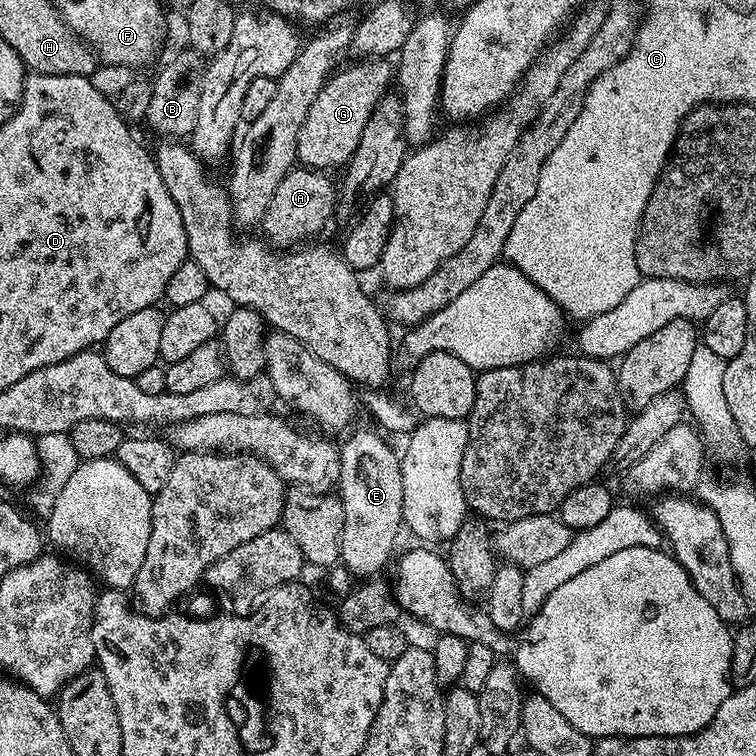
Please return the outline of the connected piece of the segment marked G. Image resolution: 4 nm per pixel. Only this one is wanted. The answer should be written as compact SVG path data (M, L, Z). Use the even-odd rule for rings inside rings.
M360 58L352 63L356 64L341 72L332 72L318 98L314 98L314 106L310 106L306 122L302 122L302 130L298 130L296 158L303 167L333 170L347 165L354 150L358 150L358 138L362 138L362 130L366 122L370 122L370 114L374 114L374 106L393 83L394 68L391 63L388 65L387 59Z

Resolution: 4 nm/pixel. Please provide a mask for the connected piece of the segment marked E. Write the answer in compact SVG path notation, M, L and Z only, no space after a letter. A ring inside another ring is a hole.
M360 428L348 436L340 450L338 495L344 511L339 563L356 578L375 577L393 559L396 535L404 524L401 457L383 440L379 431ZM392 556L392 557L391 557ZM376 572L376 573L375 573ZM364 576L364 577L360 577Z

